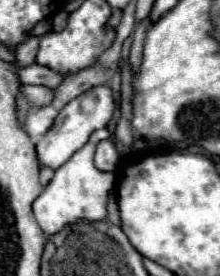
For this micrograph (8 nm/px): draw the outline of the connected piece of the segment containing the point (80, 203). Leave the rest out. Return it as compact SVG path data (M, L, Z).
M107 128L94 131L89 142L81 150L77 150L61 168L55 170L55 176L49 182L49 186L33 202L33 214L35 214L37 224L41 226L41 230L45 234L49 234L49 236L57 234L67 224L75 224L83 218L89 222L99 222L99 220L107 218L107 198L109 198L109 192L115 184L117 174L115 172L99 172L93 164L95 146L105 138L109 138Z

